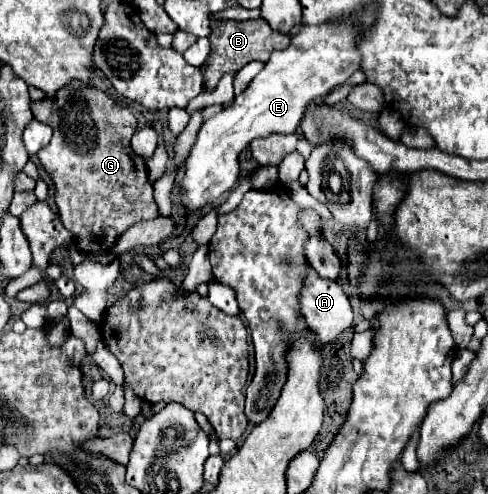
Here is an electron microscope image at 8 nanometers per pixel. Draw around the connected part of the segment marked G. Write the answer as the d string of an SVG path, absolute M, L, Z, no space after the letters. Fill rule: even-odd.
M73 81L67 89L61 89L55 95L55 101L39 101L31 105L33 117L53 129L53 139L43 147L37 157L43 169L49 173L55 187L55 205L57 215L65 229L73 235L73 243L83 253L109 253L121 233L131 225L147 219L155 219L157 203L153 199L153 185L147 177L145 159L131 149L131 137L137 131L137 119L129 109L119 107L111 97L95 87L83 87Z

